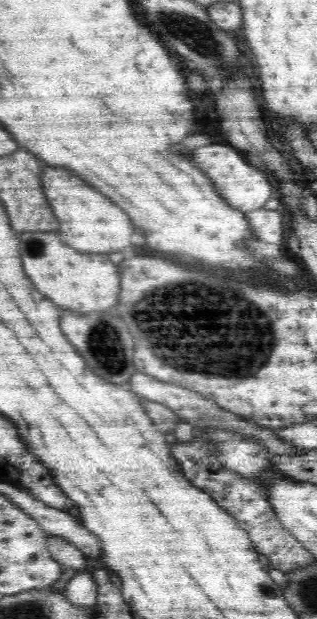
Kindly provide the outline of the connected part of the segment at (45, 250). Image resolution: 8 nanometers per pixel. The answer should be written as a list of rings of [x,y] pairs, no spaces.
[[[41,231],[20,233],[19,250],[27,276],[55,304],[85,314],[105,312],[119,300],[120,273],[105,254],[75,250],[64,242],[61,233],[41,234]]]

